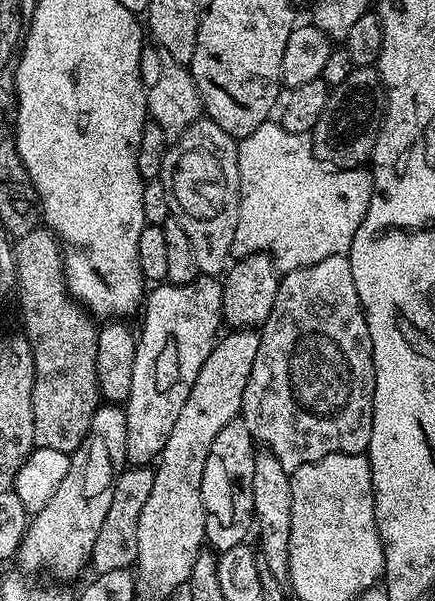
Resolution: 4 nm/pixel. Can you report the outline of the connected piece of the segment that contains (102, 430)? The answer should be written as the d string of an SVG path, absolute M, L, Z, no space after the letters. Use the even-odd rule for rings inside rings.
M103 403L95 410L93 419L89 423L89 431L85 431L85 439L71 454L69 475L53 491L53 499L41 507L41 511L30 518L28 527L23 532L23 540L19 542L17 554L18 568L24 574L35 575L38 569L52 573L54 580L59 583L71 583L71 580L88 566L93 551L93 542L97 539L97 531L101 531L101 522L109 512L109 503L113 500L115 479L128 464L125 451L125 431L127 430L127 415L124 406L119 403Z

